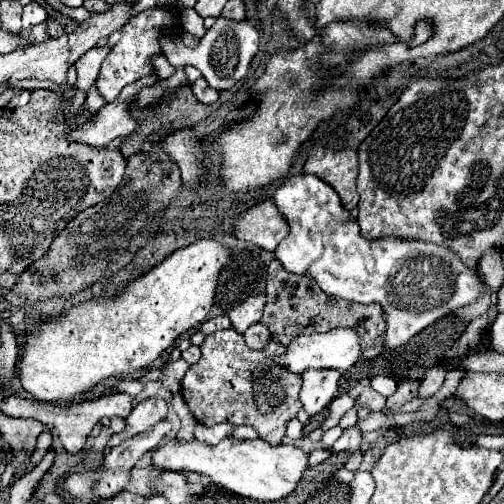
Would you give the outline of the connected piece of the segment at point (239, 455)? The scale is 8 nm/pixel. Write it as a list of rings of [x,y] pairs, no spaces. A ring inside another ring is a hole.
[[[170,439],[162,449],[152,455],[152,467],[156,471],[194,471],[210,477],[218,487],[224,487],[236,495],[256,501],[278,501],[290,495],[300,481],[308,463],[308,453],[294,445],[268,445],[262,439],[236,441],[222,439],[218,445],[206,445],[198,439],[180,441]]]

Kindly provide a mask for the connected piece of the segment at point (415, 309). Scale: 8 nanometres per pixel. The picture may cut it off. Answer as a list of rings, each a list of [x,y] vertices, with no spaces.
[[[292,175],[288,177],[278,191],[274,201],[290,225],[290,235],[276,247],[274,255],[284,265],[286,271],[294,275],[310,275],[318,287],[332,297],[356,301],[356,303],[380,303],[386,317],[386,347],[400,347],[426,329],[430,323],[452,313],[458,307],[466,307],[486,295],[486,283],[478,269],[470,269],[450,247],[420,239],[402,239],[402,237],[382,237],[382,239],[364,239],[360,237],[360,227],[356,219],[340,203],[338,193],[318,179],[316,175]]]

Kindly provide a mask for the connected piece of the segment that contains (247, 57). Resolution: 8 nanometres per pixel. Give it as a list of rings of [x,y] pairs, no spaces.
[[[220,15],[216,17],[216,23],[206,31],[206,35],[200,39],[200,43],[194,49],[196,49],[194,67],[202,71],[202,77],[208,81],[208,85],[218,91],[230,89],[246,75],[252,57],[258,51],[258,31],[248,19],[232,21]]]

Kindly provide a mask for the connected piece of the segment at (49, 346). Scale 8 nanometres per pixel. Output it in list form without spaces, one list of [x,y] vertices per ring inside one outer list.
[[[212,239],[196,241],[194,245],[182,247],[166,257],[158,267],[150,269],[140,279],[132,281],[122,295],[106,301],[94,299],[78,307],[72,307],[66,315],[54,317],[48,323],[26,333],[24,351],[20,355],[18,373],[22,387],[42,403],[72,405],[80,403],[82,397],[96,385],[108,379],[120,379],[134,371],[152,365],[182,333],[202,323],[214,303],[214,291],[220,277],[220,269],[228,263],[230,251]]]

